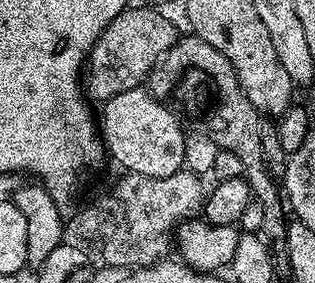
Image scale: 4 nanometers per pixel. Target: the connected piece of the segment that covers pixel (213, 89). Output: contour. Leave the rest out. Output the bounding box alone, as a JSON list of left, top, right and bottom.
[147,36,287,255]

